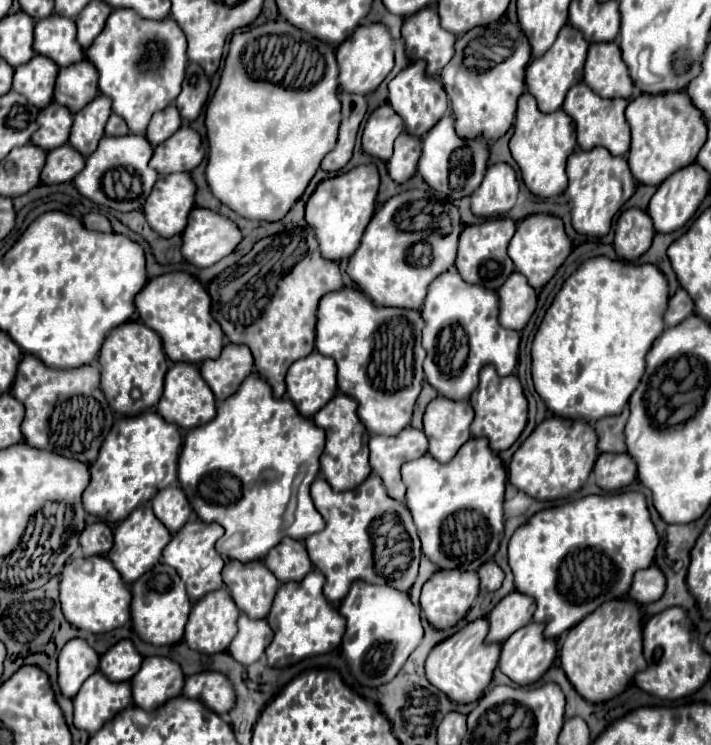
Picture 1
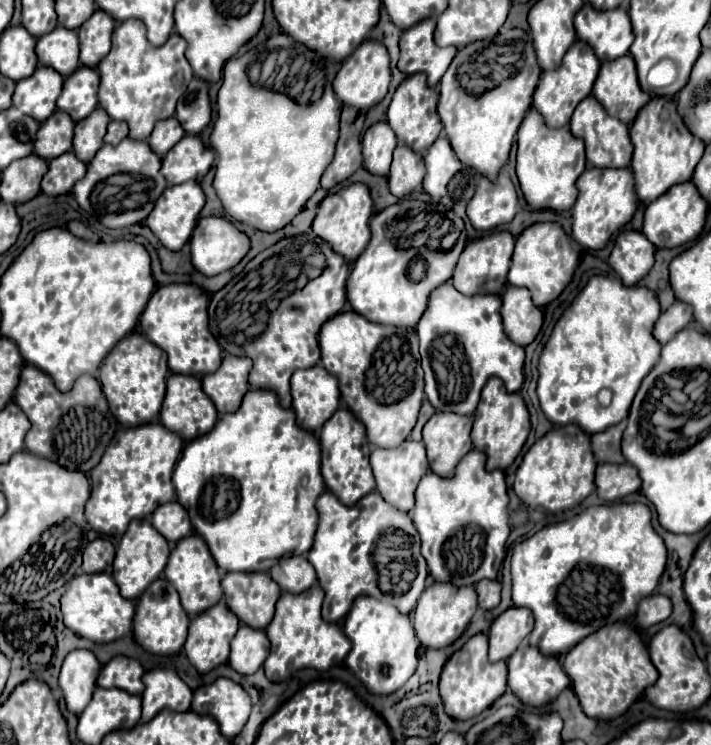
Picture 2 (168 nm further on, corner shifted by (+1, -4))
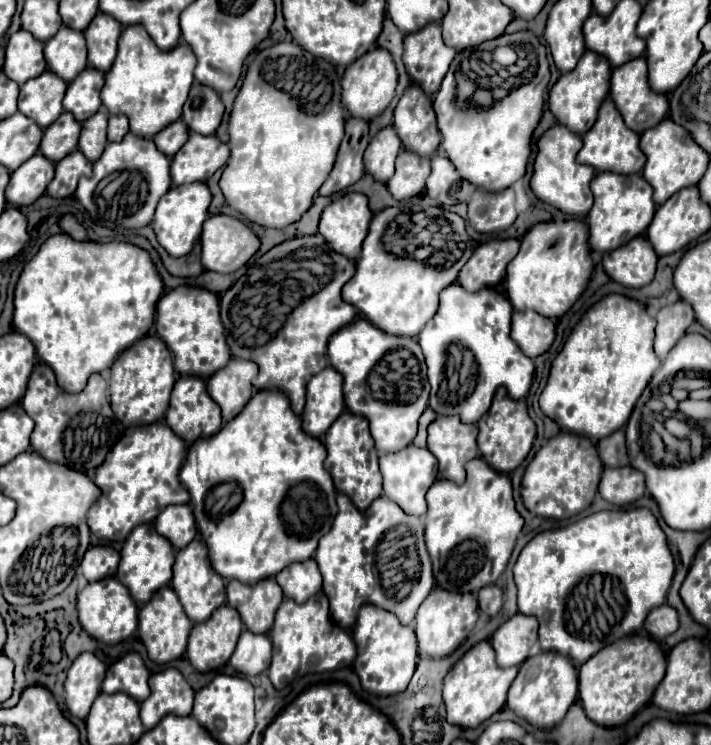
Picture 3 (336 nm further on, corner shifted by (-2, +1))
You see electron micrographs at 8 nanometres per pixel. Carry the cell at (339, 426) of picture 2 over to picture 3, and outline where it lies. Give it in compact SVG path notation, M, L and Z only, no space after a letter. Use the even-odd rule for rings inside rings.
M342 412L334 424L328 428L324 436L324 444L328 450L328 456L324 460L324 468L330 472L334 486L338 492L346 494L356 508L368 508L374 498L382 494L382 476L378 472L378 452L374 448L374 440L368 430L368 420L364 416Z

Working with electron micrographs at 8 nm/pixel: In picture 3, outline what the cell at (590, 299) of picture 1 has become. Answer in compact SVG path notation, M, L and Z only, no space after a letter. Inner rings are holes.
M608 294L596 302L580 318L558 356L552 360L548 382L540 394L540 410L562 430L582 434L592 440L600 440L602 436L610 436L610 432L622 428L630 418L630 412L642 390L650 382L654 370L660 366L660 360L652 348L654 324L656 320L648 314L646 306L628 296Z

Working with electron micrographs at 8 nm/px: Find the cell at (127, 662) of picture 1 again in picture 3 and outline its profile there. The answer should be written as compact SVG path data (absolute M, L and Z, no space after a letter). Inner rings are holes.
M130 652L108 668L106 678L102 682L102 692L106 694L124 692L134 700L142 702L150 694L148 676L150 670L146 668L142 656L138 652Z

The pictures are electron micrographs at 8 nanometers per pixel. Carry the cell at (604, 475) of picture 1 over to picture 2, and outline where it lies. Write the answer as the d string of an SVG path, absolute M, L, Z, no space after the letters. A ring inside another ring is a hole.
M603 463L597 467L595 485L597 485L599 499L603 499L605 503L613 503L639 491L641 479L637 469L629 463L623 463L623 465Z

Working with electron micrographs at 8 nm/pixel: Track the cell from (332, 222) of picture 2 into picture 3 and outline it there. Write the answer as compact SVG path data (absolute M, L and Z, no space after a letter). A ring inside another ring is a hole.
M360 192L344 194L322 212L320 234L334 252L342 252L346 258L356 260L368 234L370 220L372 212L368 208L368 198Z

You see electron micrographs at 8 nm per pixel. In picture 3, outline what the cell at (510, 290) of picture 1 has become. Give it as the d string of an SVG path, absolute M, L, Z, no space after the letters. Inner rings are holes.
M514 310L512 314L512 340L534 358L546 352L554 340L554 320L538 314L536 310Z

